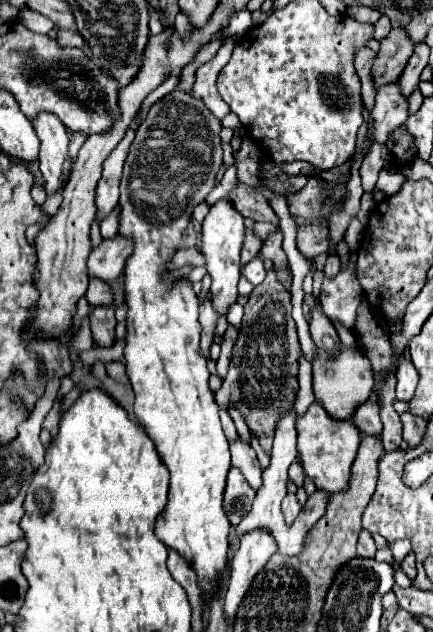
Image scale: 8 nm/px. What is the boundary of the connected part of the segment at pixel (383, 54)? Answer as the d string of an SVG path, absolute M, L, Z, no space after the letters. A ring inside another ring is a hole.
M405 26L393 28L387 38L381 40L381 50L377 54L377 60L373 62L373 76L375 76L375 88L395 82L403 68L407 66L407 60L413 54L415 44L409 40L409 34L405 32Z

